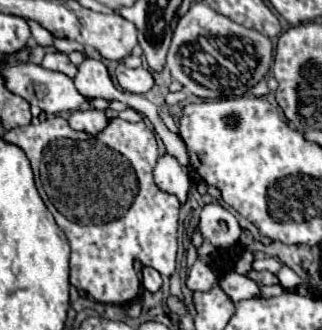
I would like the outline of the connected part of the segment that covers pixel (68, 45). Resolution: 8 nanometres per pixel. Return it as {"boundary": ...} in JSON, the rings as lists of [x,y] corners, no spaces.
{"boundary":[[[54,37],[53,44],[55,45],[55,48],[58,51],[63,52],[67,55],[69,55],[72,51],[75,51],[75,50],[78,50],[83,54],[85,54],[83,45],[70,39],[62,39],[62,38]]]}

